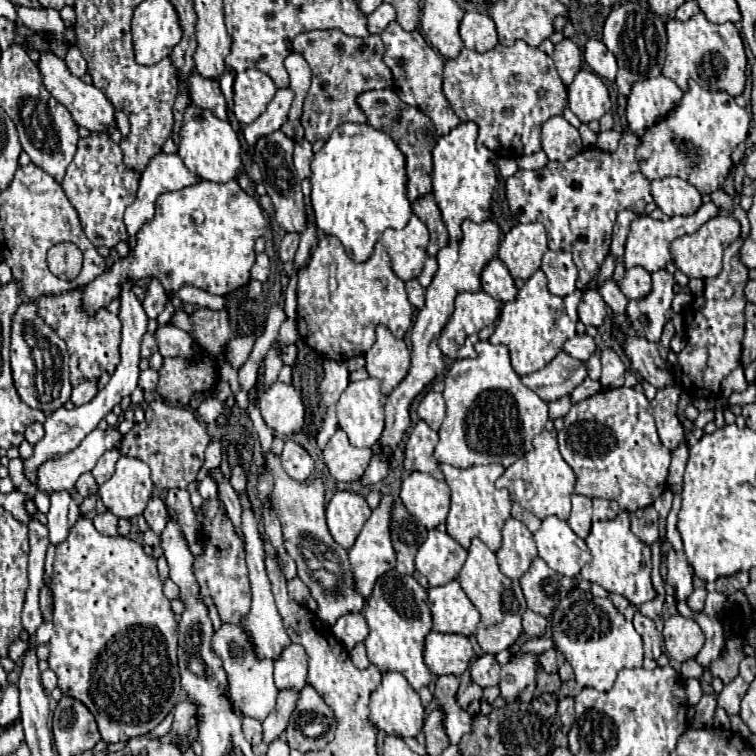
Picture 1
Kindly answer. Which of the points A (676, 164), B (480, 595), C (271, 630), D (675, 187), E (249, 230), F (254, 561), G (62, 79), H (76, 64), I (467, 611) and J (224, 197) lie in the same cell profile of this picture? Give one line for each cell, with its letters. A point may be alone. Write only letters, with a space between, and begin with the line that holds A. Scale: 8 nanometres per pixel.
A
B
C F
D
E J
G
H
I

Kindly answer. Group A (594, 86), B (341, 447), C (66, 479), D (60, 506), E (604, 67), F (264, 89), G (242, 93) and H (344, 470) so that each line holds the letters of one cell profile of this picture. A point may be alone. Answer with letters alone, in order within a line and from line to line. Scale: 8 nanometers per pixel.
A
B H
C
D
E
F G

